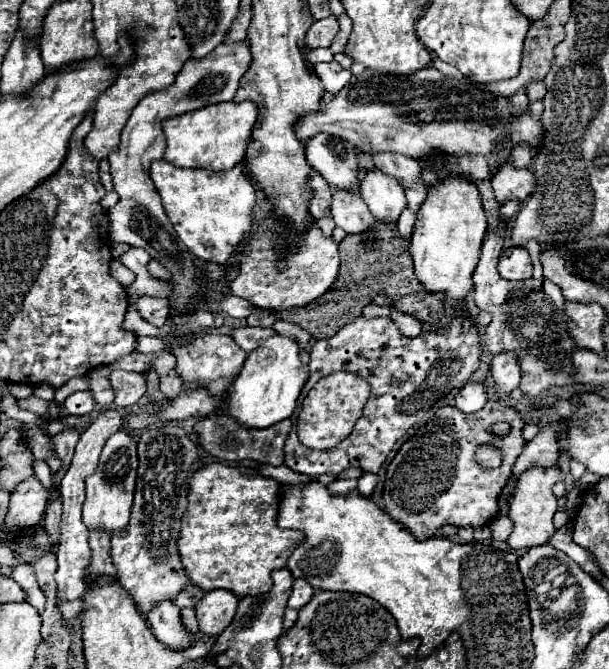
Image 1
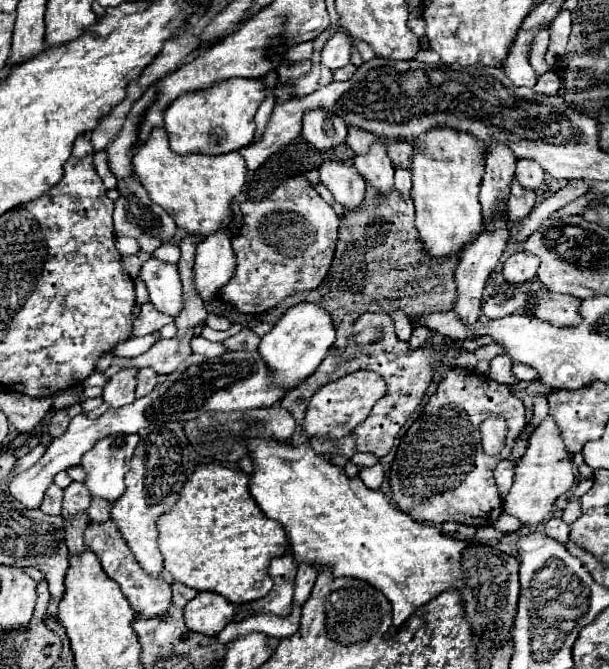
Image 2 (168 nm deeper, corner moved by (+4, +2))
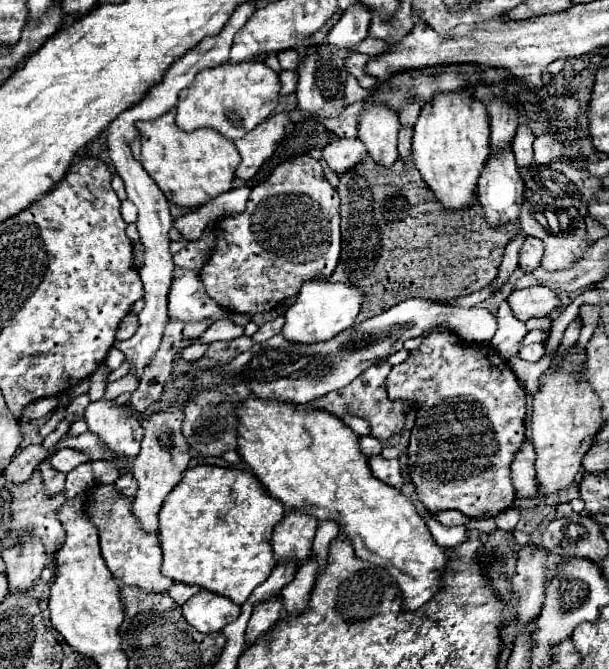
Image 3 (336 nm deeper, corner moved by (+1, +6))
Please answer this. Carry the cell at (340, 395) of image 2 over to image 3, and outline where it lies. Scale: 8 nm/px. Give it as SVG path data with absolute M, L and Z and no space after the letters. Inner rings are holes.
M436 331L436 333L426 335L424 341L422 341L422 345L418 349L410 351L410 357L404 363L392 367L392 371L386 377L386 393L392 399L404 399L404 408L406 411L412 409L417 410L416 425L412 429L410 445L408 445L408 471L410 471L412 485L416 489L416 497L422 501L422 505L432 515L438 515L440 511L446 511L446 509L454 509L454 511L460 511L460 513L464 513L466 517L472 517L472 519L494 519L494 517L498 517L500 513L504 513L506 509L512 507L512 503L514 503L516 497L514 497L514 487L512 487L512 481L510 481L510 463L512 463L512 457L518 451L520 443L526 437L526 427L524 427L524 421L526 421L526 391L516 381L516 377L510 371L506 359L502 359L490 347L478 347L478 345L466 347L456 337L456 333Z

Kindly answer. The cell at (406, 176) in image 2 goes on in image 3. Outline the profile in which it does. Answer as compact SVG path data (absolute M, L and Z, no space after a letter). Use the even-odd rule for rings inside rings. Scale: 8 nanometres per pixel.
M402 127L400 137L398 137L400 159L408 159L410 157L410 141L412 141L412 127Z

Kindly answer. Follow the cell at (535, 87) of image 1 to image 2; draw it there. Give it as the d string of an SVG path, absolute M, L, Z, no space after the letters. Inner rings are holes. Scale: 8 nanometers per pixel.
M546 26L533 37L533 43L529 47L529 63L537 71L537 75L543 75L549 69L549 65L545 63L545 53L547 45L549 45L549 39L550 35Z

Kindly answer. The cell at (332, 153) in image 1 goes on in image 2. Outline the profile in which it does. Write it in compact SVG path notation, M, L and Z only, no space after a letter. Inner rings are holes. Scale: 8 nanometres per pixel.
M311 109L303 117L303 137L319 151L329 151L345 143L347 125L327 109Z

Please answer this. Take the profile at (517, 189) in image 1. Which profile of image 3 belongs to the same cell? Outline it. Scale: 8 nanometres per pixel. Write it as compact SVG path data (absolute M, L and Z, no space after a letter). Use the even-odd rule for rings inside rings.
M552 135L538 137L534 141L534 161L536 161L536 165L548 165L550 161L558 159L560 155L564 155L564 145L560 145L560 141L556 141Z

